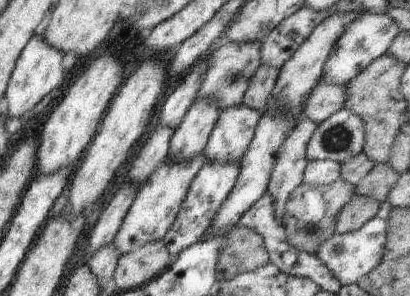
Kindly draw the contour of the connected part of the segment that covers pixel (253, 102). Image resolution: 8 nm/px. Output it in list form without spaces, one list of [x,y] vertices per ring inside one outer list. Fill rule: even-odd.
[[[265,64],[259,65],[243,94],[243,103],[262,114],[277,79],[278,70],[265,66]]]

